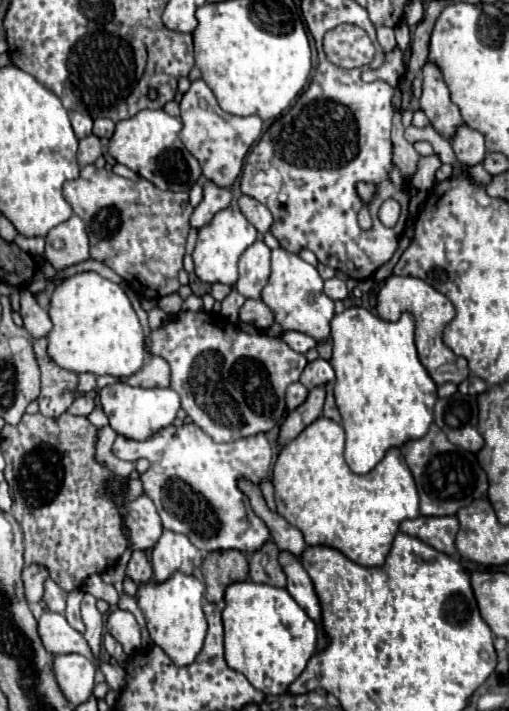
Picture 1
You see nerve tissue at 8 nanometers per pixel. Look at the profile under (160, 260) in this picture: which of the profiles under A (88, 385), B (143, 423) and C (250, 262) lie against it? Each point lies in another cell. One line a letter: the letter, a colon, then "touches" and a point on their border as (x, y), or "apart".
A: apart
B: apart
C: apart

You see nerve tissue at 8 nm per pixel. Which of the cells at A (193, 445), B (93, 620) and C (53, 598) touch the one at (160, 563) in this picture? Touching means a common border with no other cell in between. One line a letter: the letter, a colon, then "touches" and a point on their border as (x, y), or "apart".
A: touches (186, 538)
B: apart
C: apart

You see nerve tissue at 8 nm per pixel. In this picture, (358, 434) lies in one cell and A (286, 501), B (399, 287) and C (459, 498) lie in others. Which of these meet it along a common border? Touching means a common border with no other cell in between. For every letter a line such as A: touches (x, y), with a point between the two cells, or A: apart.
A: touches (347, 463)
B: touches (414, 340)
C: touches (417, 439)

